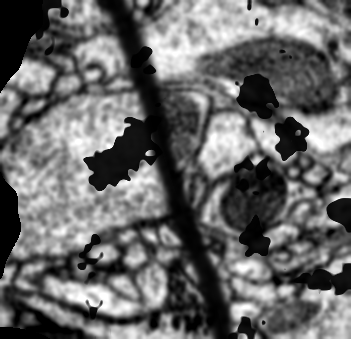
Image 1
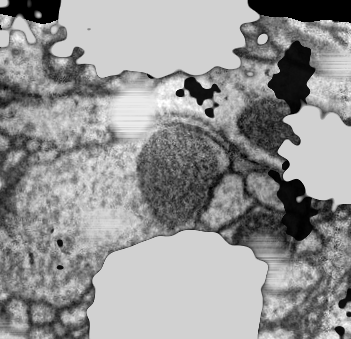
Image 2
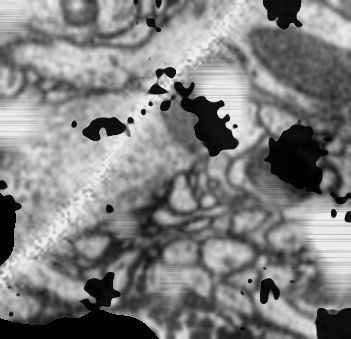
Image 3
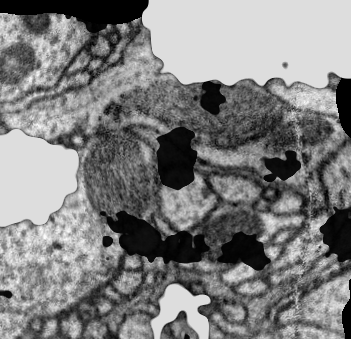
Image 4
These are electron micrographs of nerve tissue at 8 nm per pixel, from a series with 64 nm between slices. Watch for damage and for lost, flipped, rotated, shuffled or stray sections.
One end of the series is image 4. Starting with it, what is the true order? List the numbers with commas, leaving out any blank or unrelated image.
4, 1, 3, 2

